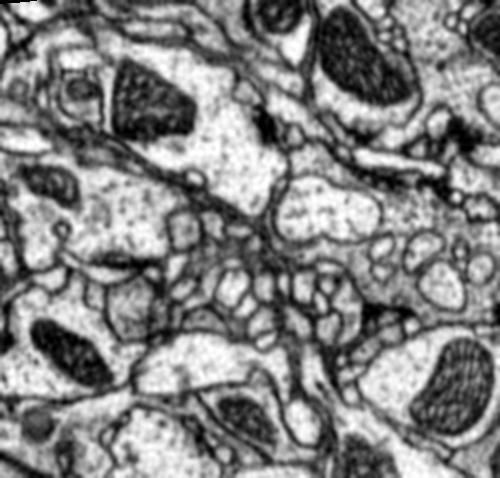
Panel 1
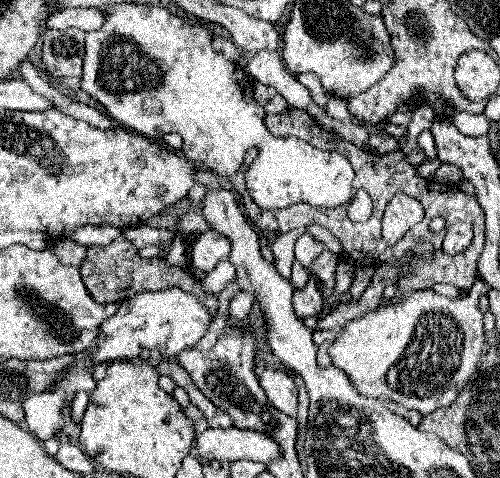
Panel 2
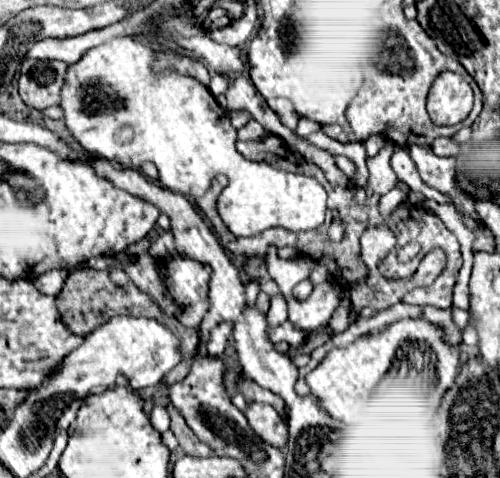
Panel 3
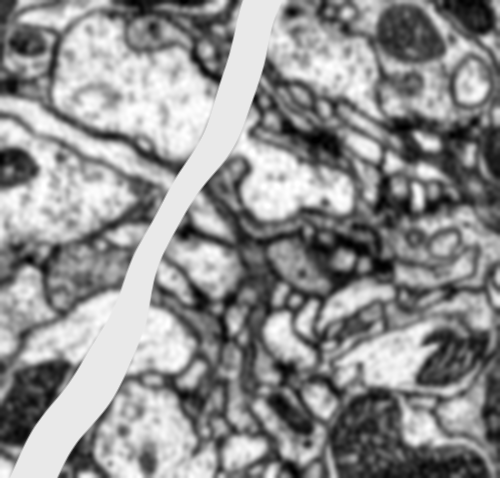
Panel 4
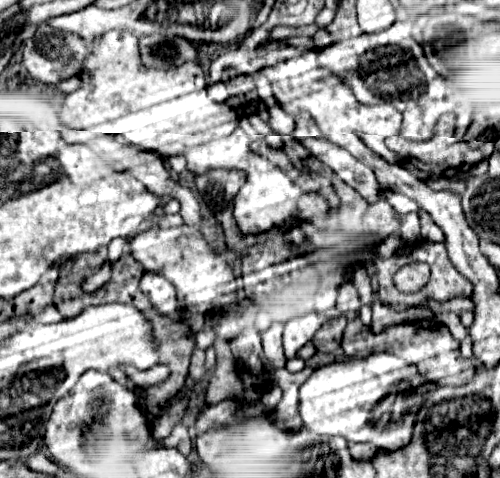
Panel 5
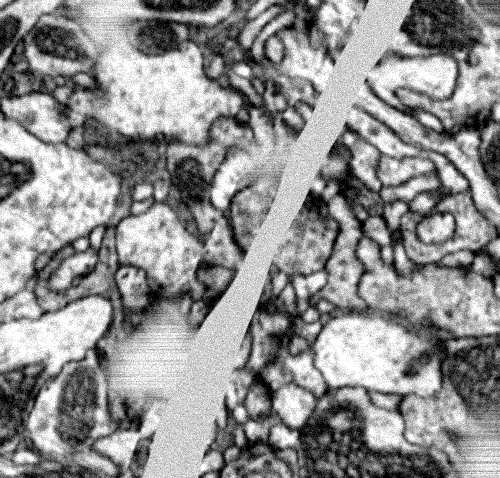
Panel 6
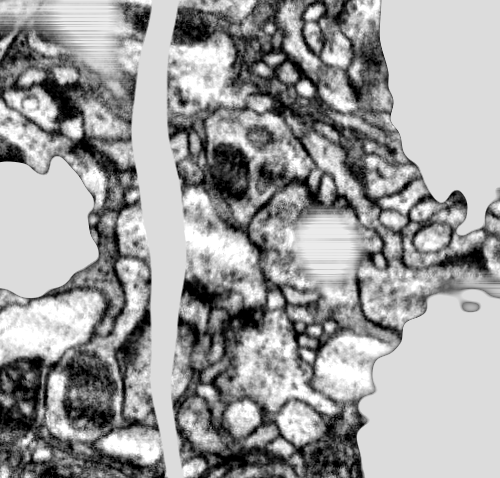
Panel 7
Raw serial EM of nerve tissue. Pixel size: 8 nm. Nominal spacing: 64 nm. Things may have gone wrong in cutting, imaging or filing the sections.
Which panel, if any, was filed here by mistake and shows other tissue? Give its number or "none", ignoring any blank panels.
none

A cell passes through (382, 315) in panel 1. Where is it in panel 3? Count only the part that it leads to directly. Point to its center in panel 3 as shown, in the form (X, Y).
(340, 322)

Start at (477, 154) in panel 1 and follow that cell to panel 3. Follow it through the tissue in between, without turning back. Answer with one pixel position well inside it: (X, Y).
(446, 148)

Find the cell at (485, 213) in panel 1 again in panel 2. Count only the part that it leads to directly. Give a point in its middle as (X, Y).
(447, 174)

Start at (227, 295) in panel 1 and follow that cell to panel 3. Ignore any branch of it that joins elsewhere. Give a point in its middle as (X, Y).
(187, 281)

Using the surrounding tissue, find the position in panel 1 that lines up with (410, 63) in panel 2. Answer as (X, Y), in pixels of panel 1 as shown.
(430, 97)

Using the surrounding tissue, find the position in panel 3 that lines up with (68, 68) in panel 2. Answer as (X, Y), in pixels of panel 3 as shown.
(42, 98)

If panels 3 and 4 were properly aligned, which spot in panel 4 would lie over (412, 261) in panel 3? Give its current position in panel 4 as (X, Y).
(453, 250)

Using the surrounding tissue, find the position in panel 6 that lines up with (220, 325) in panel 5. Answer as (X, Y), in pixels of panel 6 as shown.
(210, 272)

